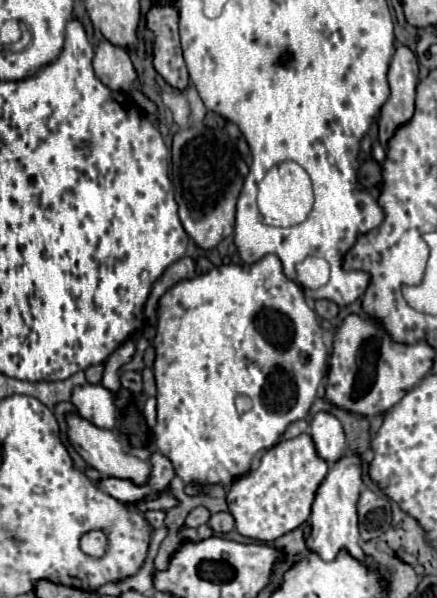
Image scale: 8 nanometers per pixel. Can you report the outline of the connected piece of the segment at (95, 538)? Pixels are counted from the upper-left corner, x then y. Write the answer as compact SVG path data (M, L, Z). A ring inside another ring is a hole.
M91 530L81 536L81 550L91 558L101 558L107 550L107 538L103 530Z

